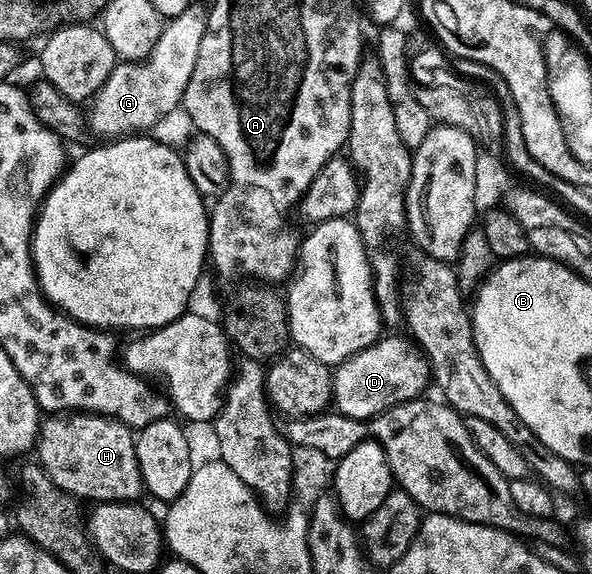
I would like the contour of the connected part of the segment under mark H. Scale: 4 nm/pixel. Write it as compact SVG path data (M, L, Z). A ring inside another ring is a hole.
M94 412L50 414L38 429L36 460L57 488L79 501L134 502L144 492L135 439L135 433L127 424L113 420L111 416L98 416Z

